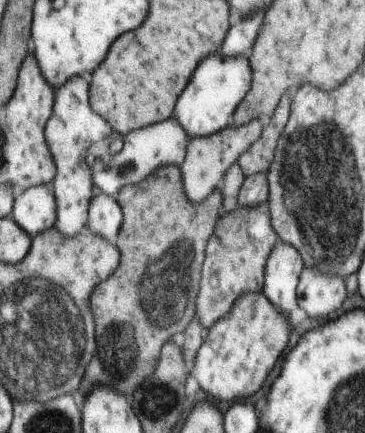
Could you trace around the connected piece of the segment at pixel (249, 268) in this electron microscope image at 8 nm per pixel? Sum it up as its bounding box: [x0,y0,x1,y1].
[196,202,279,329]

